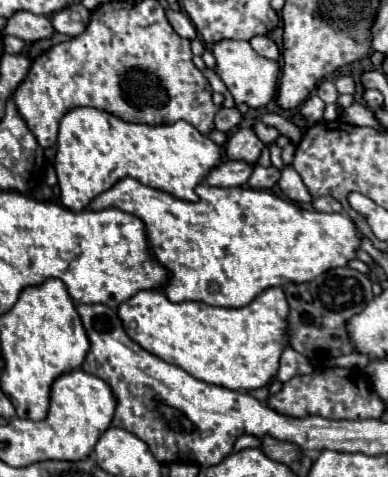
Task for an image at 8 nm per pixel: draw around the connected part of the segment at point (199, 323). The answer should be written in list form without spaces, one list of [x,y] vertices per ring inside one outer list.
[[[283,288],[261,292],[243,308],[217,308],[203,302],[169,302],[157,290],[141,290],[119,304],[123,330],[141,348],[181,366],[195,378],[229,390],[255,390],[277,374],[279,356],[287,346],[287,300]]]

